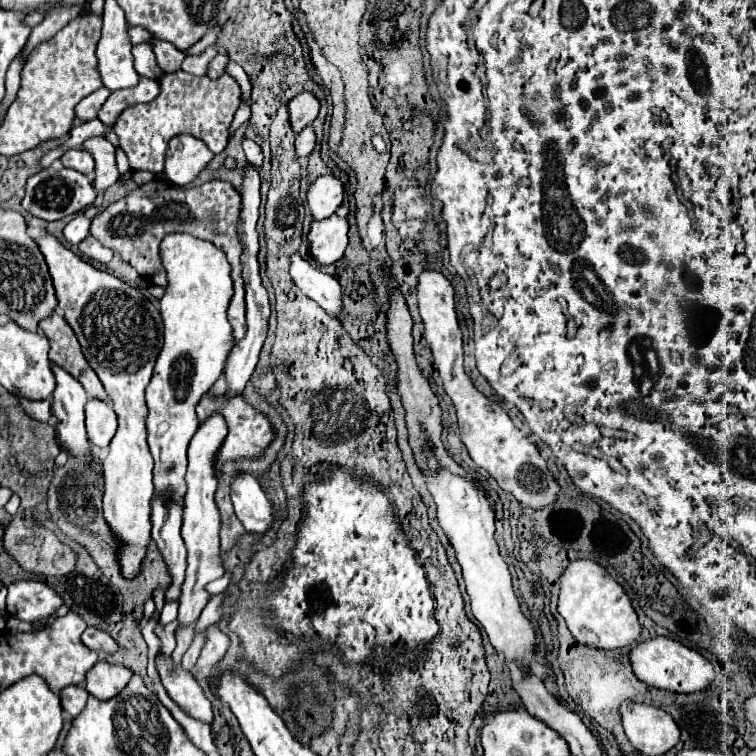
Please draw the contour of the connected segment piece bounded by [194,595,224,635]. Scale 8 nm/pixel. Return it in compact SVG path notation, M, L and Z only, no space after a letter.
M214 595L212 597L212 601L206 605L206 609L202 611L202 615L200 615L200 619L198 619L198 623L196 623L196 629L194 629L194 633L198 635L200 631L206 629L206 627L210 627L210 625L214 625L222 615L224 615L224 609L222 609L222 597L220 595Z

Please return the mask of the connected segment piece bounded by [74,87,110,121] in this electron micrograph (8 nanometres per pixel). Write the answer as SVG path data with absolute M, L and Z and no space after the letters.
M100 87L100 89L98 89L98 91L94 91L92 95L84 97L84 99L76 105L76 109L74 109L76 117L78 117L78 119L82 119L82 121L96 119L98 111L100 111L100 107L104 105L104 101L108 99L108 95L110 95L110 91L108 91L106 87Z

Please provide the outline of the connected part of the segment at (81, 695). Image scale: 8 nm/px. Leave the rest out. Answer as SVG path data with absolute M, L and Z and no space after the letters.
M68 685L68 687L64 687L64 689L58 691L58 697L60 697L62 709L64 709L70 717L74 717L74 715L78 715L80 707L84 707L88 693L86 693L80 685Z

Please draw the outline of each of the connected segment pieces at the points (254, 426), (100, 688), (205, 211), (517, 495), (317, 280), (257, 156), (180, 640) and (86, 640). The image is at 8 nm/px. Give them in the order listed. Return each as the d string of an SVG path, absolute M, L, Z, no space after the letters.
M204 395L204 399L200 399L198 407L196 407L196 413L198 413L198 419L204 421L210 413L214 411L220 411L224 417L226 417L226 423L228 423L228 437L224 439L224 445L222 445L222 451L216 459L216 473L220 473L220 467L224 461L228 459L240 459L240 457L256 457L264 451L264 447L272 441L274 433L270 429L270 423L264 415L260 415L256 409L252 409L244 399L242 395L240 397L234 397L234 399L224 399L224 397L208 397Z
M98 661L86 675L86 689L100 701L108 701L128 685L130 677L132 673L126 667Z
M212 179L202 183L200 187L190 189L180 189L166 181L150 181L146 185L140 185L136 191L128 193L120 201L108 205L104 211L100 211L92 219L90 233L104 247L120 253L120 257L140 273L140 277L160 287L166 287L166 275L158 255L158 245L160 239L164 239L164 235L172 231L184 231L198 235L200 239L212 241L218 249L226 253L226 259L234 271L234 295L228 305L228 321L232 325L232 337L240 341L246 333L246 319L244 319L244 285L240 279L240 243L236 243L238 215L240 215L238 191L228 181Z
M424 271L418 277L416 295L418 295L418 309L424 321L424 335L434 357L434 369L442 379L442 387L446 395L452 399L458 419L458 435L464 447L468 449L472 461L480 469L488 471L488 475L492 475L498 481L498 485L504 491L512 493L514 499L520 501L522 505L540 509L554 503L560 485L554 481L552 473L548 471L546 461L540 455L538 447L512 423L508 413L496 401L490 401L474 387L472 379L464 371L462 331L458 327L458 319L454 311L452 283L438 271Z
M298 253L290 255L290 279L312 301L316 301L328 315L338 315L342 309L342 289L334 275L322 273L318 267L304 261Z
M244 137L242 139L242 149L244 149L246 159L248 159L250 165L254 165L254 167L262 165L262 149L260 149L260 145L256 145L252 139Z
M194 625L192 627L186 627L186 629L180 629L178 633L176 633L176 649L174 649L174 653L172 653L172 661L178 665L180 661L182 661L182 655L186 653L186 649L190 647L190 643L192 643L192 639L194 639L194 633L192 633L192 629L194 629Z
M86 627L86 631L82 633L82 643L98 653L114 653L118 649L116 641L106 631L96 627Z

